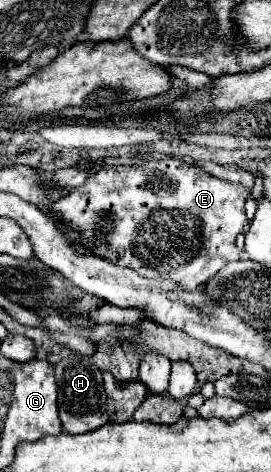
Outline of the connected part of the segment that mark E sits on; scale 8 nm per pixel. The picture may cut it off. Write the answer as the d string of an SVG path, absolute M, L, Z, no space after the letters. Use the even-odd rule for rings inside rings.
M158 159L142 165L102 167L100 173L92 175L84 185L72 189L68 197L56 201L54 211L74 229L80 229L84 241L94 243L94 255L130 267L148 279L180 281L188 291L194 291L208 283L228 261L240 259L236 237L248 223L244 211L246 195L246 187L216 179L180 159Z

